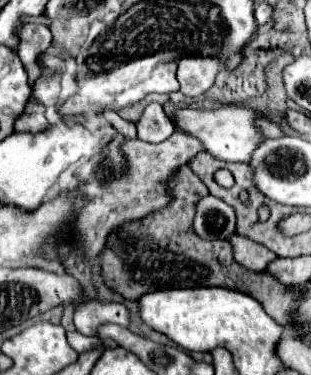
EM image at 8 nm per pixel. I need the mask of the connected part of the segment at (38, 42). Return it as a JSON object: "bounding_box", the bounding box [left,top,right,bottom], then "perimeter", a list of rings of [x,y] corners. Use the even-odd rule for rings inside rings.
{"bounding_box":[20,25,52,87],"perimeter":[[[26,25],[20,33],[20,61],[24,63],[24,69],[28,73],[28,81],[30,87],[34,87],[34,83],[38,81],[38,77],[42,75],[38,65],[36,65],[36,55],[44,53],[50,46],[52,34],[47,27],[34,27],[34,25]]]}

